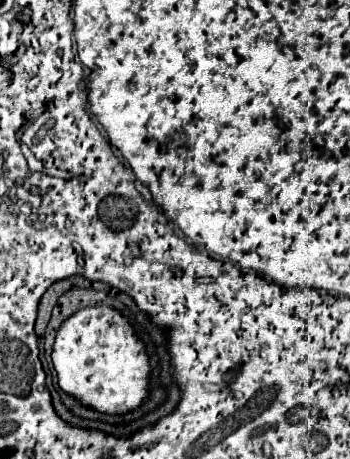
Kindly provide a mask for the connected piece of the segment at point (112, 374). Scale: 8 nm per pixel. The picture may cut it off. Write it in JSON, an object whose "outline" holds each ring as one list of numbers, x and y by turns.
{"outline":[[108,306,82,308,72,314,58,330,52,362,60,388,100,412,124,414,146,398,150,366,144,344,134,336,128,320]]}

